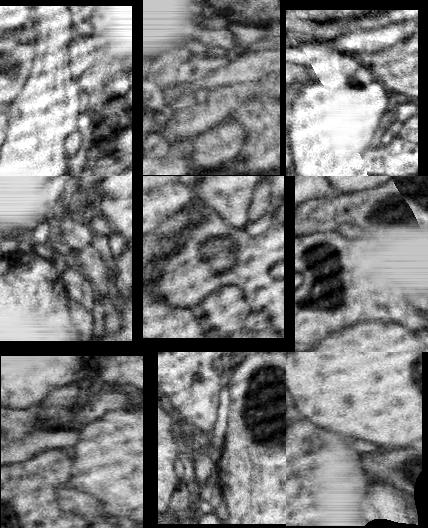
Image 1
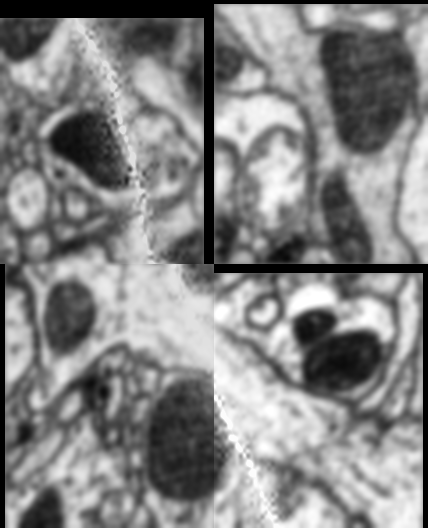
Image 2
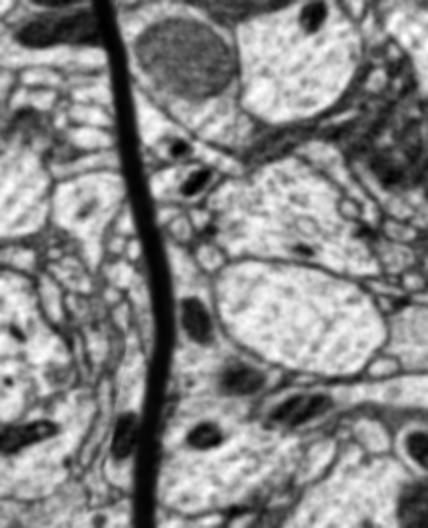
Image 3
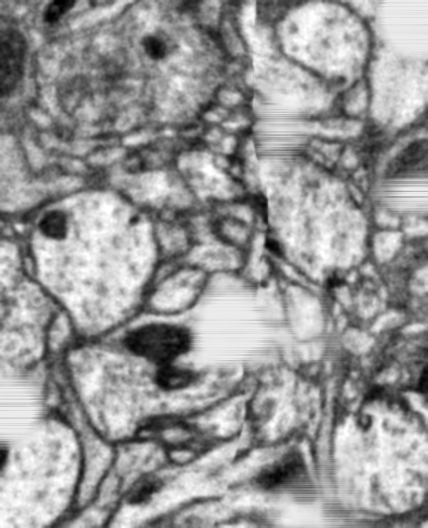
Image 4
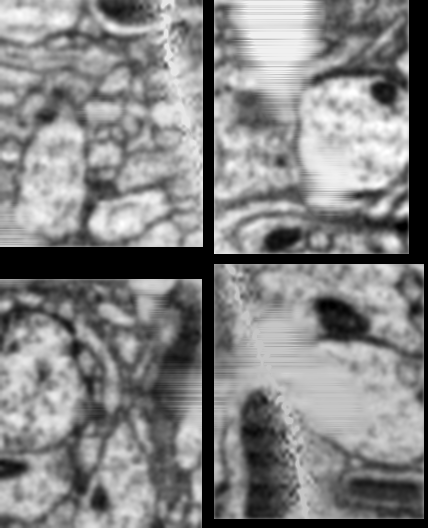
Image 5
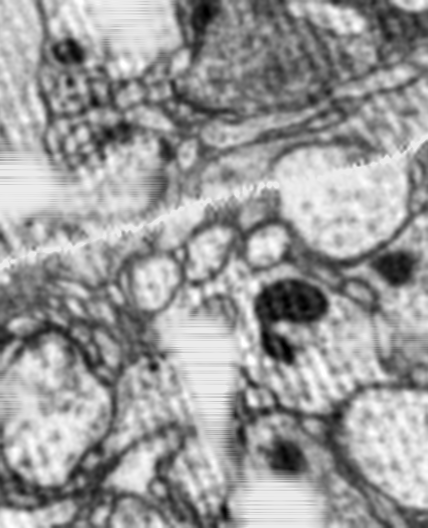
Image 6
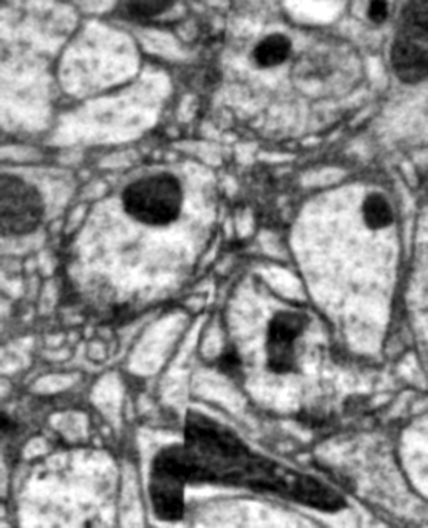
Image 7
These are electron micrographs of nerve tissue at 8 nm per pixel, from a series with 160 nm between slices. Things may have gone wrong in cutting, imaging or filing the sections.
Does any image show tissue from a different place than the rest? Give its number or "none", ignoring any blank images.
2

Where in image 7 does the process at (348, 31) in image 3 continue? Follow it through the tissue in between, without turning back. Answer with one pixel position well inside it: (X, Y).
(345, 249)

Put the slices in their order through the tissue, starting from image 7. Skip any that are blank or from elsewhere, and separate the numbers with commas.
7, 4, 6, 1, 5, 3

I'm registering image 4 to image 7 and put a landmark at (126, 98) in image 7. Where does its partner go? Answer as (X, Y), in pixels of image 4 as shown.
(309, 83)

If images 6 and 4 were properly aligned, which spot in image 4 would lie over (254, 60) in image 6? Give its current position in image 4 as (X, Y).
(122, 59)

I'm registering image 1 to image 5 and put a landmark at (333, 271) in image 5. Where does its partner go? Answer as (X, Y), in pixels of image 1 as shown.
(338, 249)

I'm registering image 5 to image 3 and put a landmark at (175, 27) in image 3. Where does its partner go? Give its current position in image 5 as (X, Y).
(247, 74)

